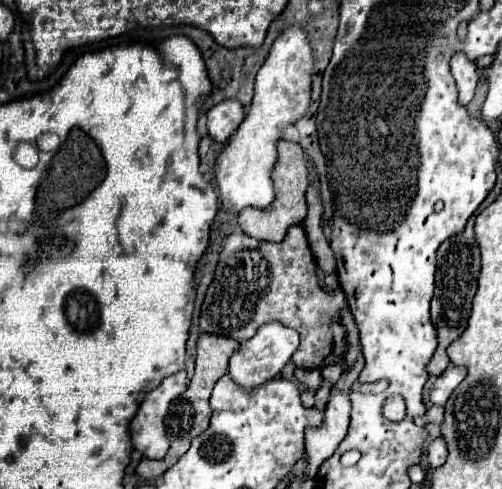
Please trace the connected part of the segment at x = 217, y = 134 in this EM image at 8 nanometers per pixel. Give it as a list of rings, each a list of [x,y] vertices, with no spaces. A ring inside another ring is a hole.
[[[225,100],[219,102],[217,106],[213,106],[207,112],[207,128],[209,128],[209,136],[215,142],[227,142],[229,136],[239,128],[239,124],[245,118],[245,110],[239,102],[235,100]]]

